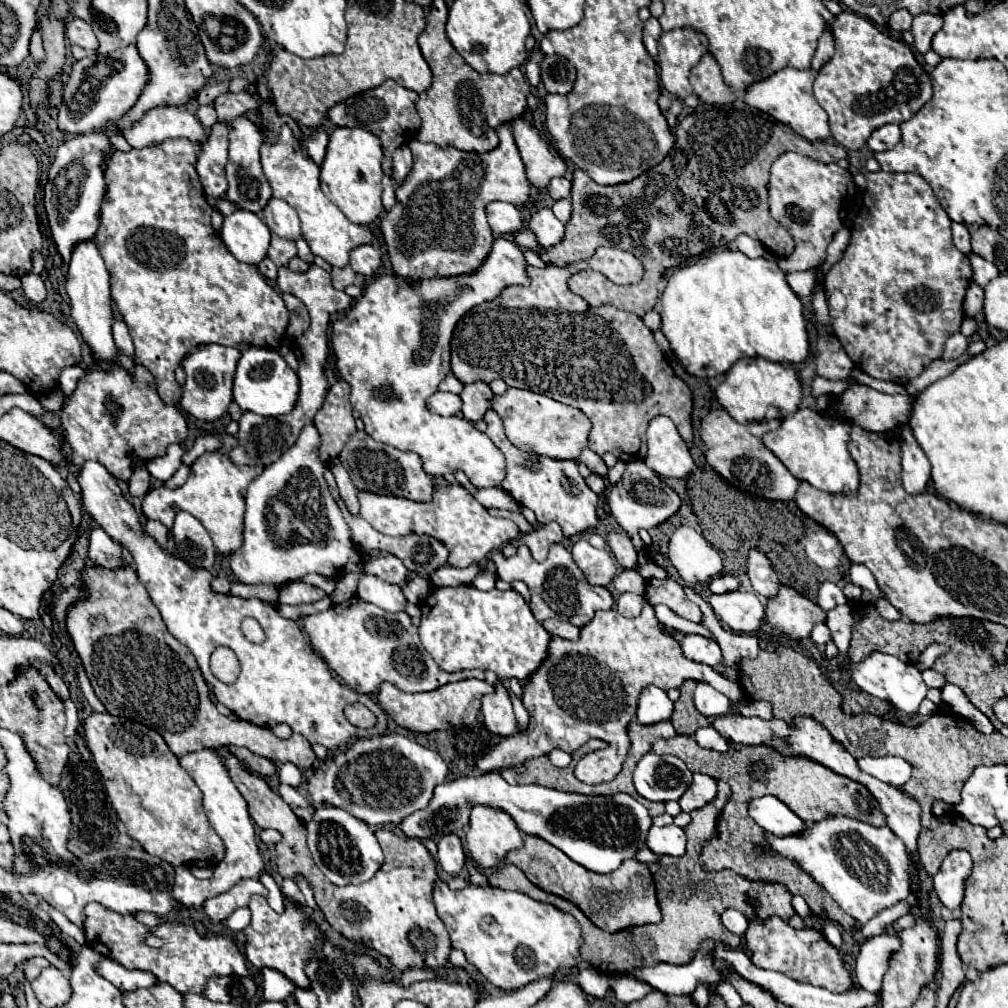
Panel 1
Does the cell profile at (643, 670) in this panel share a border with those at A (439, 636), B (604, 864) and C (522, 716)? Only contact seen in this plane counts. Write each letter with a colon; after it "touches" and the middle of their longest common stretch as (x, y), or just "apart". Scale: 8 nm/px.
A: touches (541, 662)
B: touches (487, 772)
C: touches (527, 713)

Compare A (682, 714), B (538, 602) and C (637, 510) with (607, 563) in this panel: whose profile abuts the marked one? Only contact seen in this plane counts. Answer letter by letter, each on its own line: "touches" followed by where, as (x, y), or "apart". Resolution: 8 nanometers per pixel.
A: apart
B: touches (583, 573)
C: apart

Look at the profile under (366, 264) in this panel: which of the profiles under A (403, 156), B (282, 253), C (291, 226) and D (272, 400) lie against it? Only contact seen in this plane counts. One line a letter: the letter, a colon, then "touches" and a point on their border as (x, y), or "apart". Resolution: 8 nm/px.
A: apart
B: apart
C: apart
D: apart

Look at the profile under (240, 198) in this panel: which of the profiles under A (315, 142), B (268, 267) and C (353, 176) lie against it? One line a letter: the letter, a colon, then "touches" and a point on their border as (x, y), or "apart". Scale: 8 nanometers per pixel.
A: apart
B: apart
C: apart

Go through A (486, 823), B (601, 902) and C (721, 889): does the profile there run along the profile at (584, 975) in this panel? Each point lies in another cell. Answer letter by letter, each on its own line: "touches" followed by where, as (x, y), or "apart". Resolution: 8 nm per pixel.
A: apart
B: apart
C: touches (599, 970)

